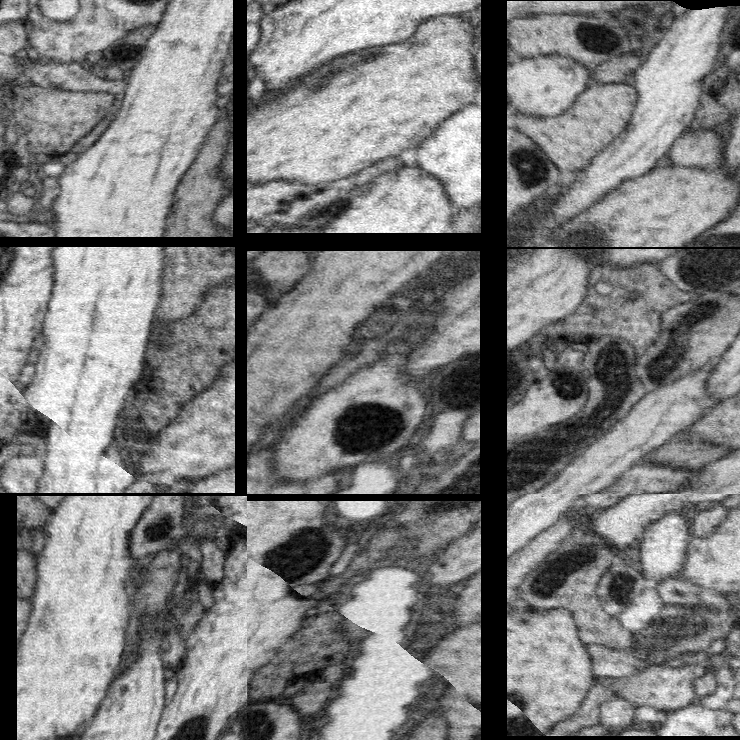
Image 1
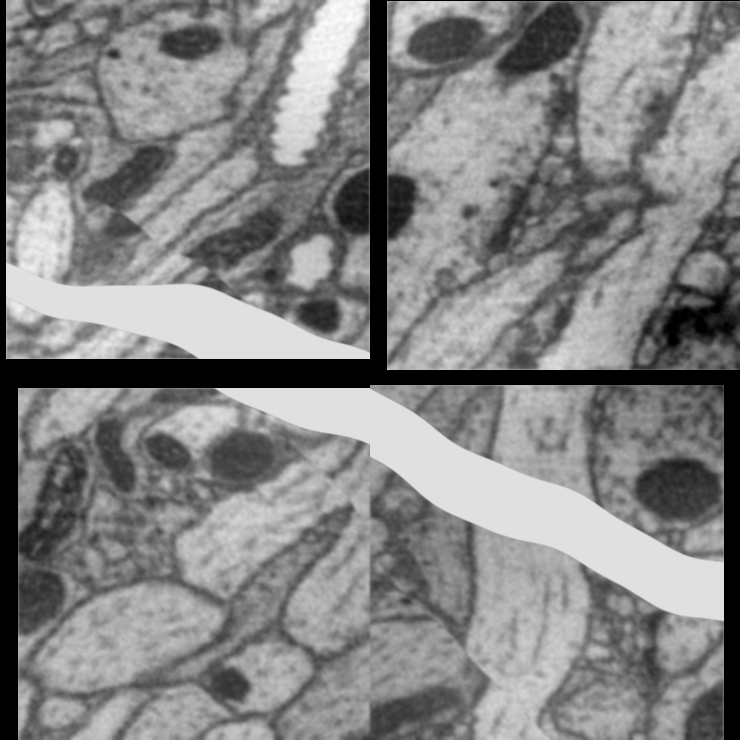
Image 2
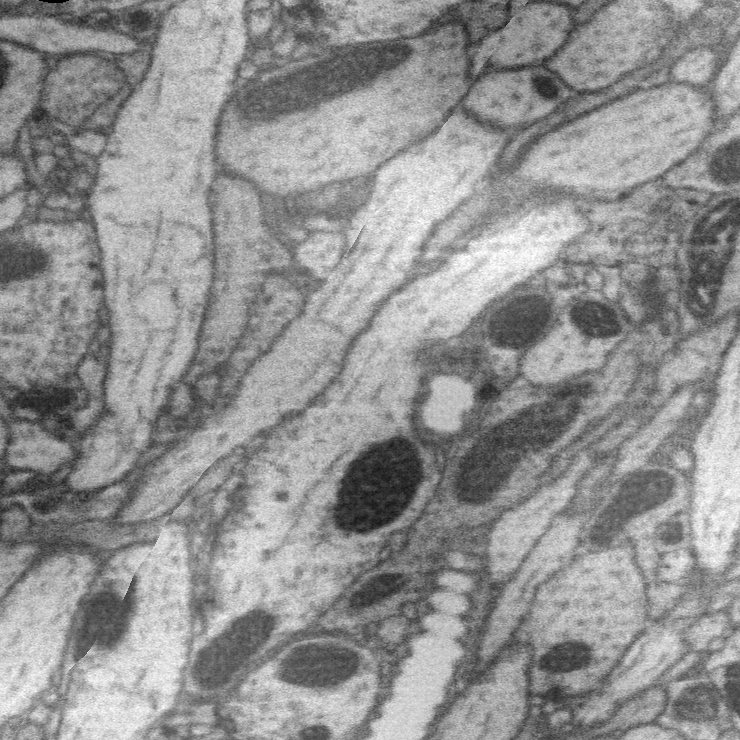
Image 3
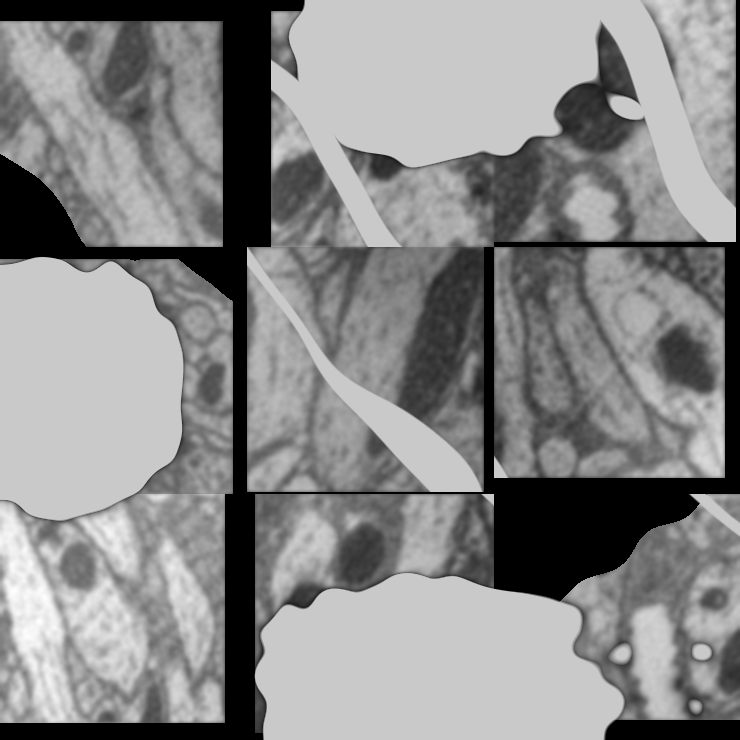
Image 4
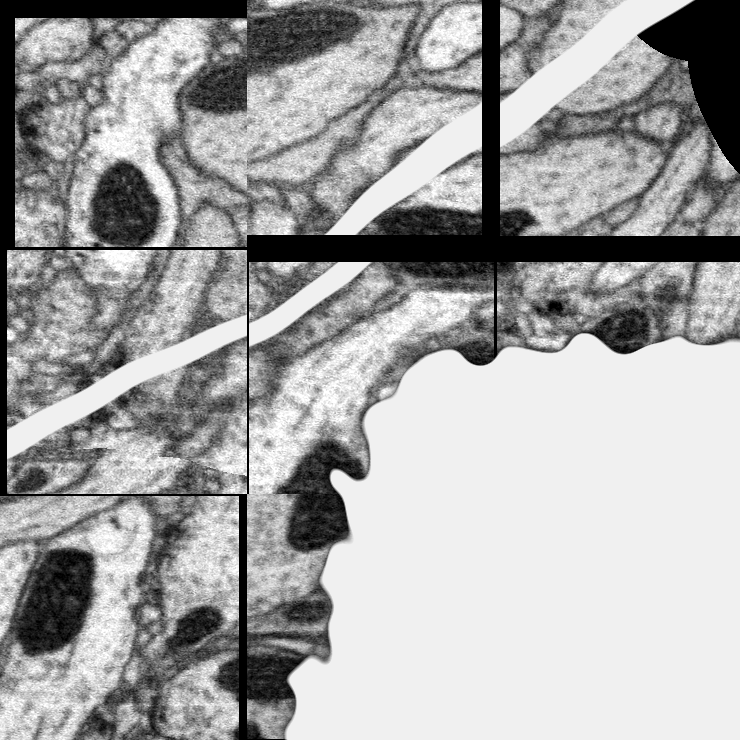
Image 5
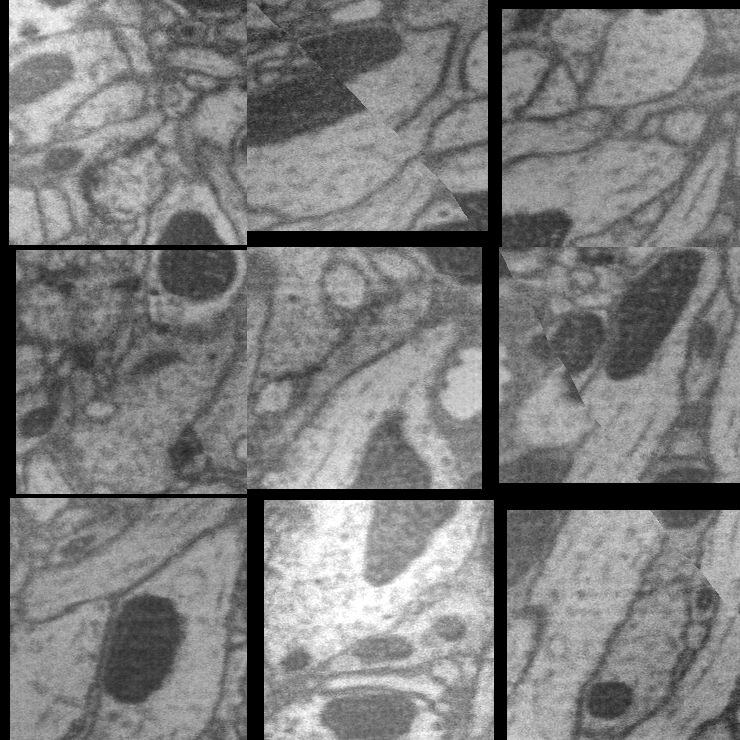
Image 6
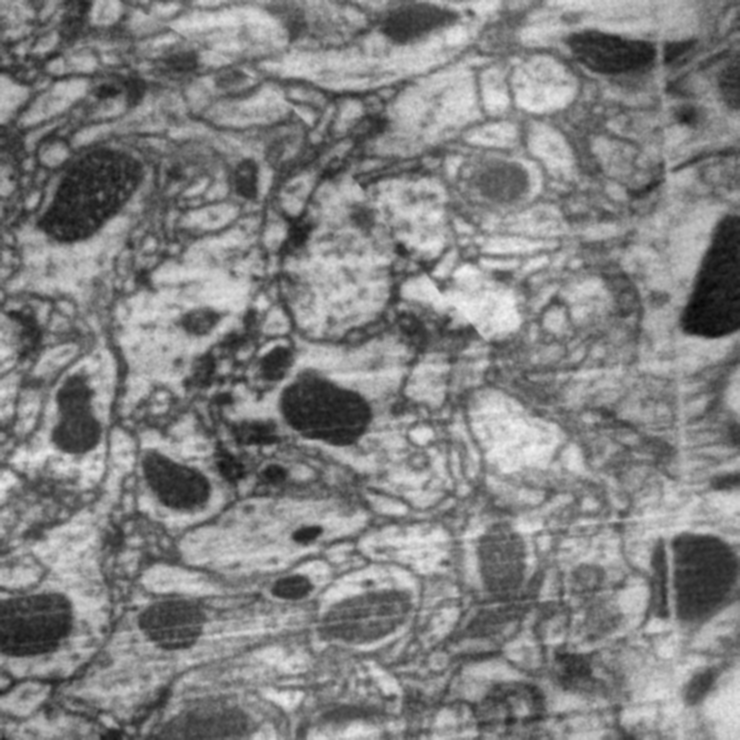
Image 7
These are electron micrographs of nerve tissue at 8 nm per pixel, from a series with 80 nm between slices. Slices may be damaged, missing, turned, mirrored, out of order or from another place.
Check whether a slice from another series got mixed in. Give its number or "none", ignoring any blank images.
7

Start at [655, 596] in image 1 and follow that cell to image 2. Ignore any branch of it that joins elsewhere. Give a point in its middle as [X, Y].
[44, 133]

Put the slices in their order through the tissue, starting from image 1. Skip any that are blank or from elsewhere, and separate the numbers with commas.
1, 2, 3, 4, 5, 6

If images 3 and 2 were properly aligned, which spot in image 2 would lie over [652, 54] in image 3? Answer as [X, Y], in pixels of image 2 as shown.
[109, 716]

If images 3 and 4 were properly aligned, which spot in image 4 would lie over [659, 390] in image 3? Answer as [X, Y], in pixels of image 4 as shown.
[192, 143]

